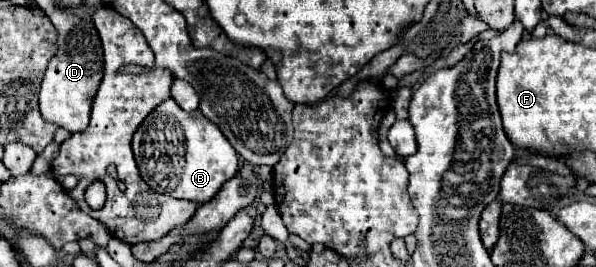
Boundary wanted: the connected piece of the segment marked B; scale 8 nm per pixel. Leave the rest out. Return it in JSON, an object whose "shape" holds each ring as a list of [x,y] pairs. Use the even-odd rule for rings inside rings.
{"shape":[[[173,98],[159,104],[139,124],[139,128],[133,136],[133,154],[135,154],[135,162],[139,166],[143,180],[153,190],[157,190],[161,194],[169,194],[173,198],[191,200],[195,204],[205,204],[205,202],[213,200],[217,196],[217,192],[221,190],[221,186],[225,182],[229,182],[239,170],[239,156],[237,156],[237,152],[233,152],[233,146],[229,144],[229,140],[225,140],[225,136],[221,136],[221,130],[215,124],[209,124],[209,120],[205,120],[205,116],[201,116],[199,110],[193,114],[183,112]],[[167,182],[177,182],[177,186],[167,192]]]}

